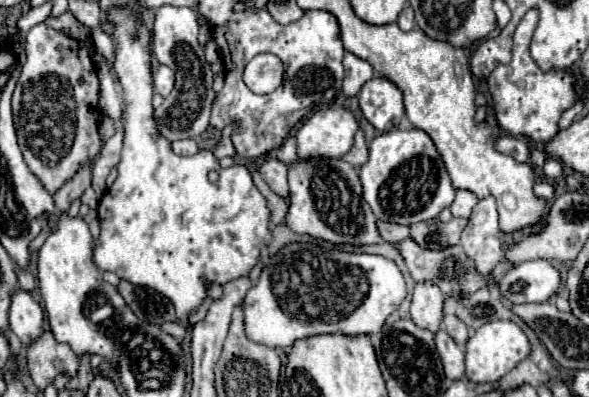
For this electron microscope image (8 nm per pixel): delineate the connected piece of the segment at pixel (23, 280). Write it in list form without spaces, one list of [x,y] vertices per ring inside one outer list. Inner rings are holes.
[[[16,269],[18,273],[18,283],[20,283],[20,289],[28,291],[28,293],[34,293],[34,287],[36,287],[36,281],[34,281],[34,275],[30,271],[20,271]]]

